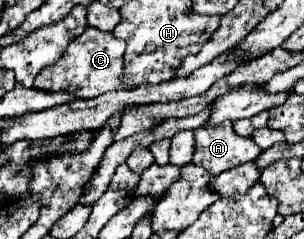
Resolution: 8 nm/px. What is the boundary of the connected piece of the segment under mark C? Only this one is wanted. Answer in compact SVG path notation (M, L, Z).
M87 28L83 36L75 38L61 60L53 64L51 68L43 68L39 76L35 78L33 88L43 92L71 92L79 100L97 98L109 90L131 90L135 86L123 84L123 54L125 54L125 42L119 38L113 38L109 32L101 32L97 28Z

